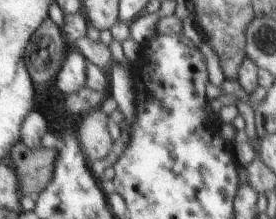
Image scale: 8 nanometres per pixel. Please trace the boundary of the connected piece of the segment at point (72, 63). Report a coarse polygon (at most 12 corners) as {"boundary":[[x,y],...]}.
{"boundary":[[69,48],[52,84],[62,94],[86,84],[85,56]]}

